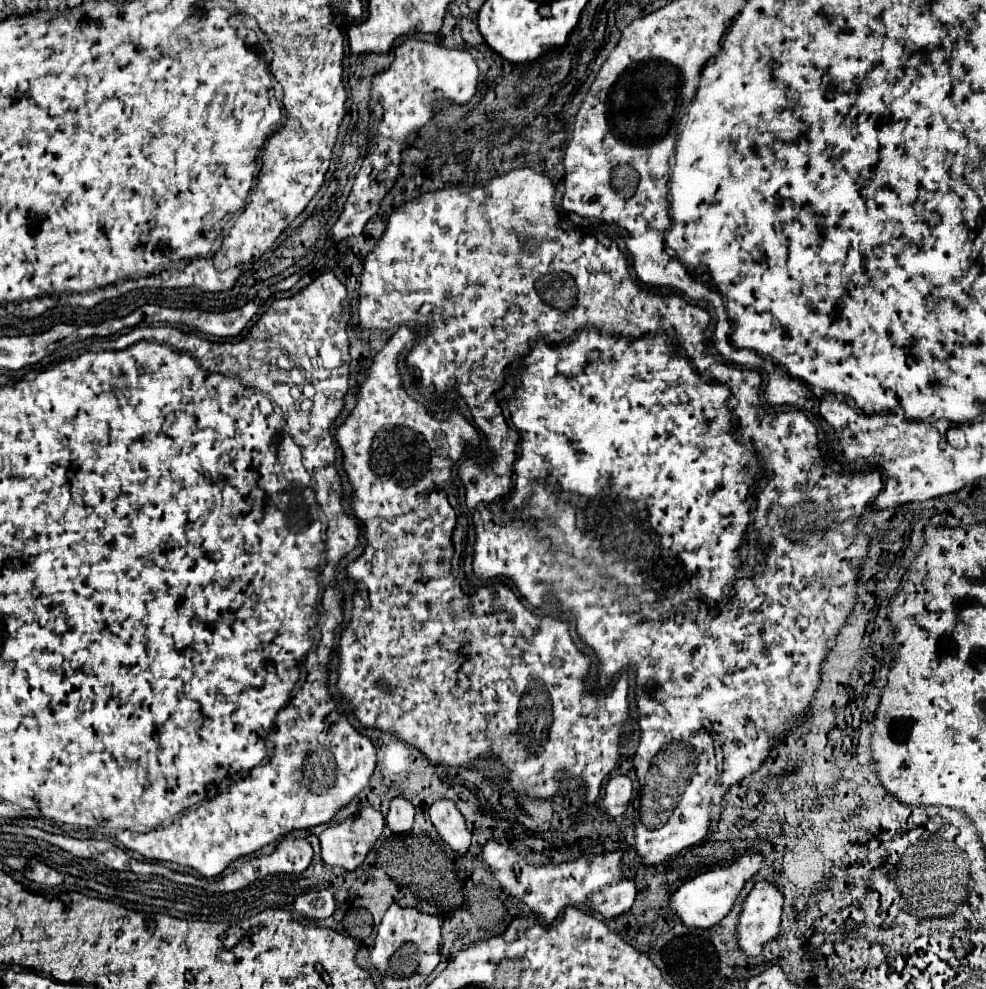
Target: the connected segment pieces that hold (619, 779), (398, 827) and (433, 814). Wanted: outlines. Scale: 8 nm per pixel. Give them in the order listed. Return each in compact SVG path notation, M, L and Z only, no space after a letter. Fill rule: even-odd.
M615 775L605 786L604 808L610 816L623 814L633 799L633 782L625 775Z
M394 798L390 802L390 810L386 816L386 824L394 834L404 834L412 830L414 824L414 808L408 800L402 798Z
M438 800L430 806L430 820L438 836L452 846L458 856L466 856L470 846L470 832L466 830L464 816L458 812L452 800Z

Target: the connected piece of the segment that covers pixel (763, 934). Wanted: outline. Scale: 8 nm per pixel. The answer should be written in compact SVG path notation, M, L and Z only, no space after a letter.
M758 882L746 896L736 926L738 946L746 956L760 956L762 944L778 936L780 914L782 892L768 882Z

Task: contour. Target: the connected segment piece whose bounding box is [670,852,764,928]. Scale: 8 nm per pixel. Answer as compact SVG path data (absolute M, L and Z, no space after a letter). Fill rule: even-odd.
M746 852L738 862L734 862L728 868L716 868L704 874L698 874L692 880L686 880L672 896L670 896L670 910L674 910L676 918L690 928L710 928L716 926L732 908L736 896L740 894L744 882L748 878L752 878L760 866L762 866L764 858L756 852Z

